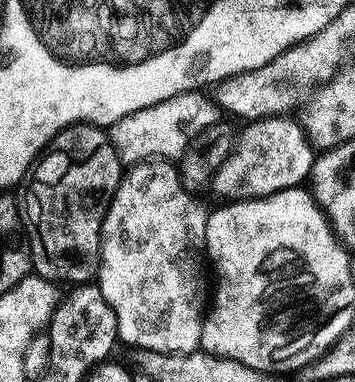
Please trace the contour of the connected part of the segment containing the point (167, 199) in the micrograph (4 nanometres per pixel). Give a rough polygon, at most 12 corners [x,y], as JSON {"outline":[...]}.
{"outline":[[173,160],[131,165],[96,284],[118,339],[202,344],[208,209]]}

